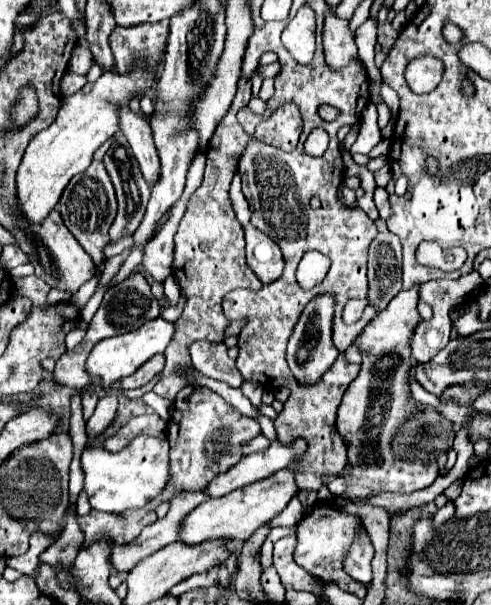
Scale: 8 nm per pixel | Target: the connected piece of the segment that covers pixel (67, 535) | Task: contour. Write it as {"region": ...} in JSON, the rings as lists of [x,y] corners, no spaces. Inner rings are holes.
{"region":[[[72,503],[72,507],[68,509],[68,525],[64,527],[60,539],[40,555],[40,563],[48,563],[50,567],[74,563],[82,543],[84,543],[84,533],[78,525],[76,503]]]}

